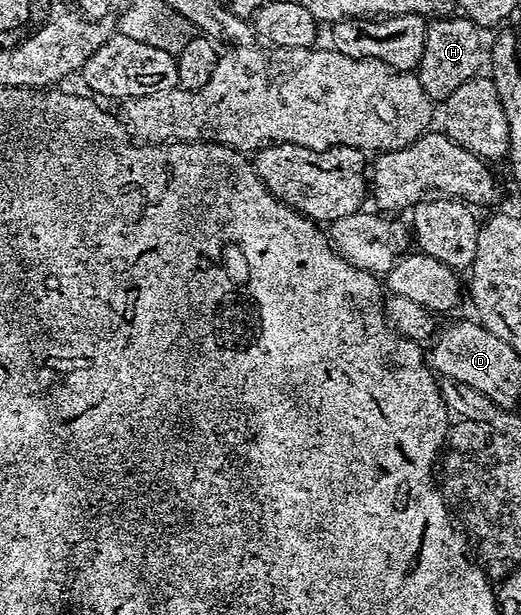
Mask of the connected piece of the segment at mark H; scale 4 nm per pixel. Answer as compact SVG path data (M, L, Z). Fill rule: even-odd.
M440 16L428 22L426 48L418 67L418 77L422 88L433 100L443 100L466 80L481 73L480 61L485 60L486 50L480 47L481 27L475 26L463 16ZM457 17L457 18L456 18Z

